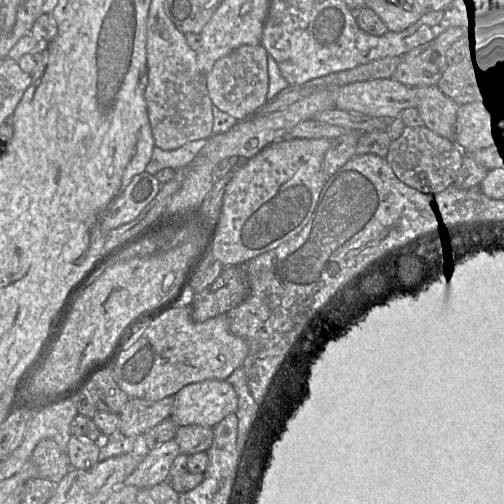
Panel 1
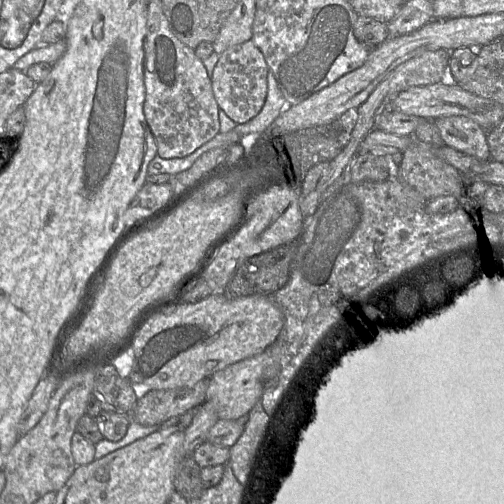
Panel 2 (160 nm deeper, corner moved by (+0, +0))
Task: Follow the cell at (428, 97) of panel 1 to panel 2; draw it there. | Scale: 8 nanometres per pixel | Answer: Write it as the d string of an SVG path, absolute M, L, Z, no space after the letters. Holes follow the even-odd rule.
M446 116L433 120L445 145L481 161L491 159L487 131L466 116Z

